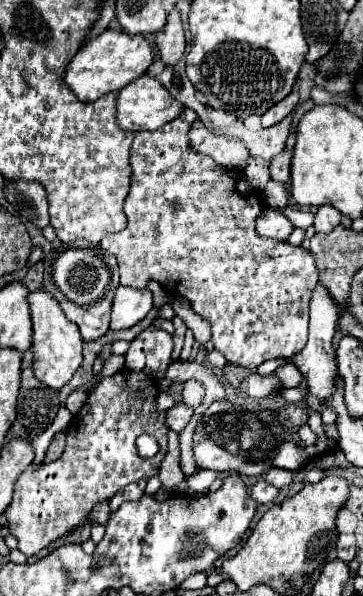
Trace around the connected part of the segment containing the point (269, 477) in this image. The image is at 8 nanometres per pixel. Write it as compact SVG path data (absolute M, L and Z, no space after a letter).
M272 467L272 469L268 469L268 471L266 471L266 477L264 477L264 479L266 479L268 483L272 483L274 487L282 489L282 487L286 487L286 485L290 485L290 483L292 483L294 473L292 473L292 471L286 471L286 469Z

